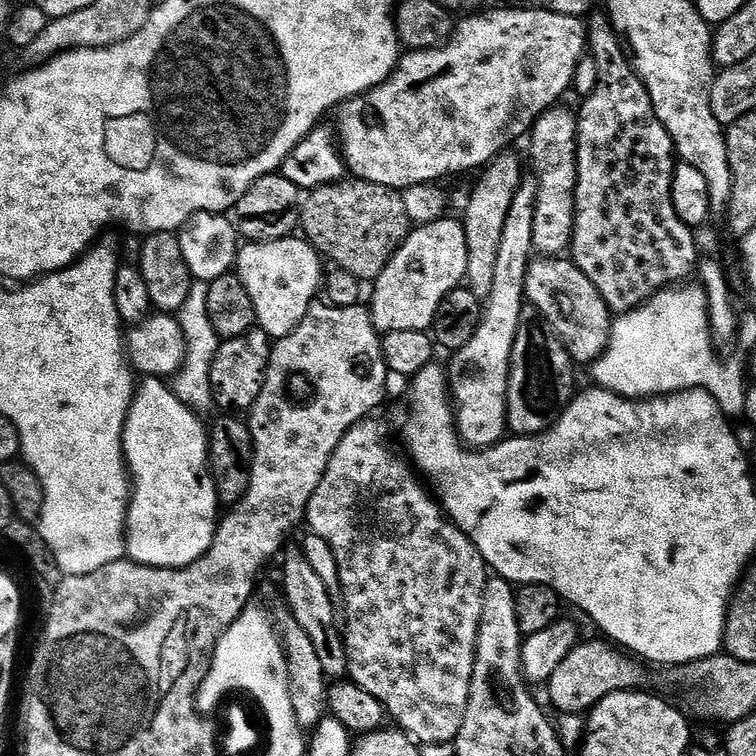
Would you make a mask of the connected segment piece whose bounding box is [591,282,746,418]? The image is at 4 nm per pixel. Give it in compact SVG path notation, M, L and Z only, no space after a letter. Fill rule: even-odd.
M688 282L683 286L665 288L663 292L659 292L657 296L653 296L647 304L641 304L639 308L635 308L632 312L623 313L612 325L612 338L608 346L608 351L596 361L594 367L591 369L591 372L593 371L592 376L596 379L593 381L595 381L599 387L608 389L609 392L617 392L619 396L629 398L651 398L653 396L666 396L670 392L684 392L688 388L705 388L707 392L712 393L712 396L722 406L722 410L728 413L729 417L736 418L736 416L739 417L744 410L744 397L746 395L746 383L744 384L745 373L742 371L742 368L742 373L740 373L738 365L723 364L723 362L716 357L715 346L717 347L717 345L714 343L712 323L708 316L708 296L704 293L703 287L697 286L695 283L693 284L694 285L692 285L692 282Z

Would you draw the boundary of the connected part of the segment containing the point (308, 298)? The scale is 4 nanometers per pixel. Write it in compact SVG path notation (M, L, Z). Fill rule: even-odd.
M296 239L248 242L236 254L235 275L239 276L254 302L259 331L269 338L289 336L317 303L320 279L324 276L320 269L322 257L307 239Z

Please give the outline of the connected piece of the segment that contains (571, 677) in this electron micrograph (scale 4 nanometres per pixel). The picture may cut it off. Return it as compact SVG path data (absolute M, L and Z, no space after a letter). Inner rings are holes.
M603 639L581 642L554 670L554 674L546 682L548 696L552 704L560 712L587 713L602 698L606 698L615 692L635 692L649 687L652 676L649 669L637 657L605 642ZM601 640L601 641L600 641ZM604 643L604 644L603 644ZM644 668L645 669L644 669ZM570 682L586 682L586 684L604 684L606 688L570 688Z

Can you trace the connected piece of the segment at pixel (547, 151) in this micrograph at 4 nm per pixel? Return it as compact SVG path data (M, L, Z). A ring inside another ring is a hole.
M553 106L545 110L532 125L532 156L536 159L535 175L540 182L538 210L534 216L535 255L556 258L569 251L576 221L576 122L577 113L568 108Z

